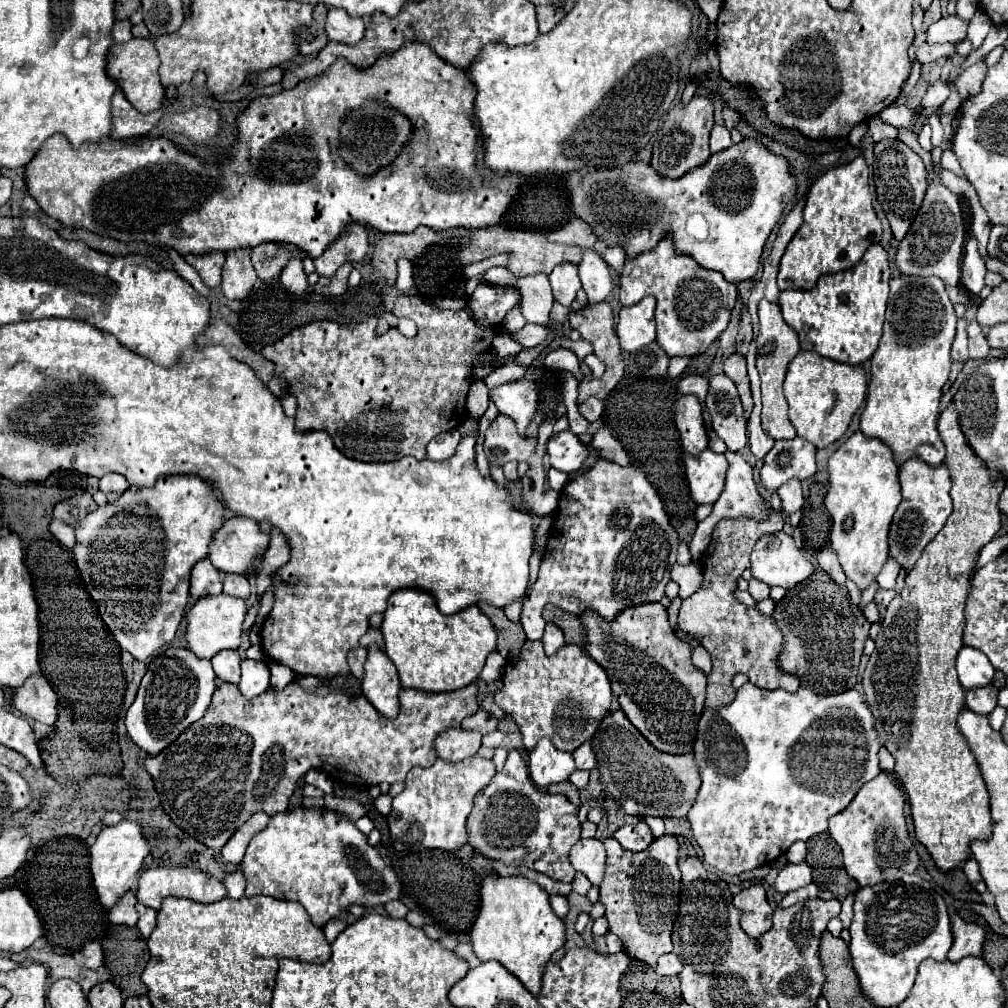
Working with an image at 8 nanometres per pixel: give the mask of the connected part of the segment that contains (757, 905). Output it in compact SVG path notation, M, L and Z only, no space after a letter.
M761 884L749 886L745 890L741 890L735 898L733 904L743 910L741 914L741 928L751 936L757 938L761 934L765 934L771 928L771 916L773 910L765 898L765 890Z

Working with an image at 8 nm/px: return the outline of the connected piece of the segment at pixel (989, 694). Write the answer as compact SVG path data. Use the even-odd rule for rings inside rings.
M981 686L981 688L975 688L975 690L967 690L965 704L973 712L989 714L997 706L997 692L999 690L995 686Z

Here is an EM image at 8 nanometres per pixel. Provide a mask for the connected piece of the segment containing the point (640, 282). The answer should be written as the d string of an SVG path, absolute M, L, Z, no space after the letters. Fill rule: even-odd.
M667 232L653 250L629 258L619 282L619 298L623 306L637 304L645 296L653 296L657 300L657 344L669 358L703 354L709 344L727 328L731 310L739 298L737 286L727 284L719 272L701 268L689 254L677 254L671 232Z

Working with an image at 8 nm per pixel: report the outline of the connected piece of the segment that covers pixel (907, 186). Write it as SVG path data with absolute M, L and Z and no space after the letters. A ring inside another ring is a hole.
M883 140L875 144L875 164L873 164L873 180L877 188L877 200L889 218L895 240L903 240L907 234L917 210L923 202L927 190L927 172L923 160L903 142L899 140Z

